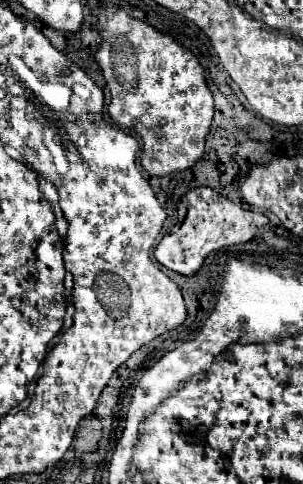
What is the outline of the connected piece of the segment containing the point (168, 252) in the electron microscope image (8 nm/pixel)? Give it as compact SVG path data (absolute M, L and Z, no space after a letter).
M195 188L187 194L189 210L181 224L181 228L173 234L165 234L163 240L155 248L155 258L169 270L177 274L191 276L195 274L209 252L217 248L245 244L249 242L259 228L267 224L267 216L263 212L245 210L239 204L233 204L213 188Z

